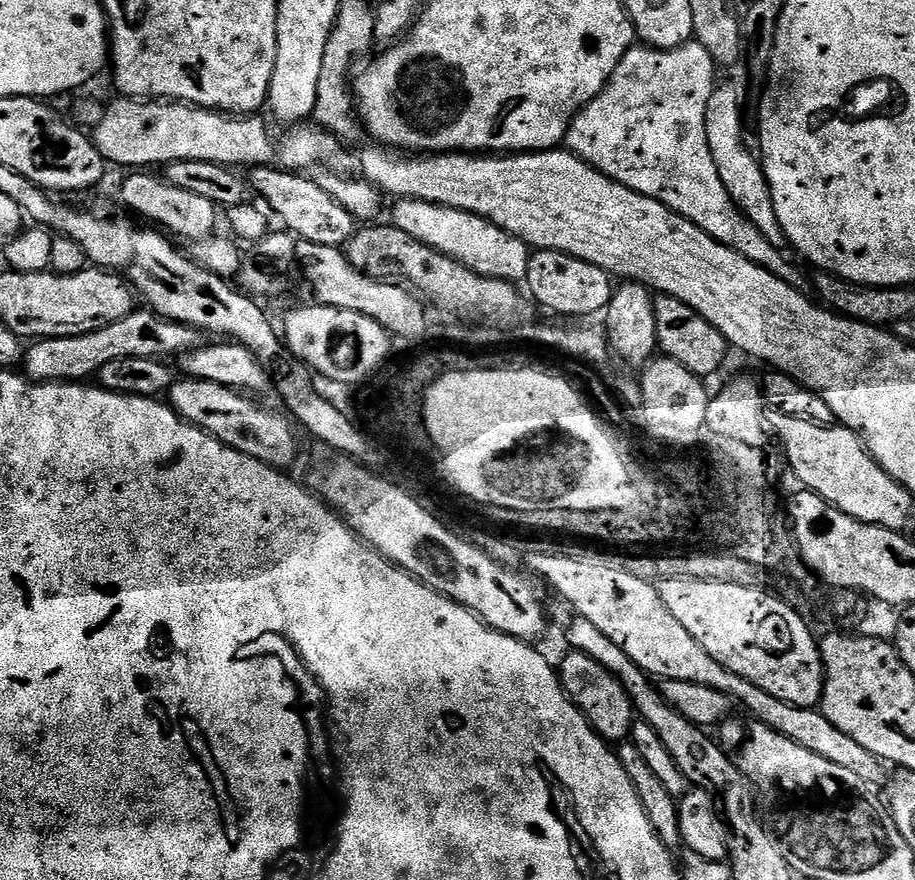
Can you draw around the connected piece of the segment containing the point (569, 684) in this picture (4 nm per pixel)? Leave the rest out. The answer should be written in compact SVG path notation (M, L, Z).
M572 650L567 654L569 656L558 664L560 685L564 688L564 692L599 736L609 742L627 741L632 734L632 725L638 720L638 713L632 707L628 689L617 676L606 670L606 666L602 666L586 653Z

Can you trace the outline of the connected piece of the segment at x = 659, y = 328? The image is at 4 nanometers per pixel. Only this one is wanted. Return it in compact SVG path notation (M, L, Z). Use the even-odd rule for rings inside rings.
M663 294L653 299L652 305L656 315L656 343L667 359L678 361L686 366L686 370L701 378L709 378L723 366L730 353L730 345L717 328L702 318L702 314L686 306L686 302Z

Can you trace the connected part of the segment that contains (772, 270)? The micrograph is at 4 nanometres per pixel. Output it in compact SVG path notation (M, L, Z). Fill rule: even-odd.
M695 42L677 48L632 47L622 62L618 62L606 87L572 119L566 137L567 151L622 186L661 200L679 216L685 216L694 222L694 226L710 234L710 238L733 248L750 262L761 264L767 272L784 280L791 288L805 294L811 293L814 284L810 276L808 280L807 274L798 265L791 264L784 257L785 253L773 246L770 238L766 238L763 227L744 215L730 198L726 186L722 186L718 166L714 166L714 154L710 154L710 142L706 142L706 102L710 102L712 89L718 83L716 72L718 66L712 61L712 55Z

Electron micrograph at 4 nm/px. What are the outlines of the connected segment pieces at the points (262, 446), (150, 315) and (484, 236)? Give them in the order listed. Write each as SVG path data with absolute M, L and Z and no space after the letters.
M182 378L172 385L170 407L186 422L218 438L218 442L272 468L288 470L300 456L300 440L296 437L298 428L293 417L283 411L271 412L247 398L252 399L218 382Z
M134 310L126 318L85 336L49 336L37 339L33 343L36 345L29 352L27 349L22 356L22 368L25 368L23 371L27 379L41 384L84 382L89 379L87 376L95 377L100 368L106 366L106 362L114 362L114 358L172 358L181 352L201 347L202 334L197 328L168 320L151 310L143 311Z
M404 198L397 199L393 204L396 205L392 208L390 223L393 228L402 230L402 234L410 234L410 238L462 262L480 276L513 282L523 281L527 277L530 259L528 245L509 232L503 232L489 220L483 220L480 216L450 214L449 209L439 206L410 206Z

